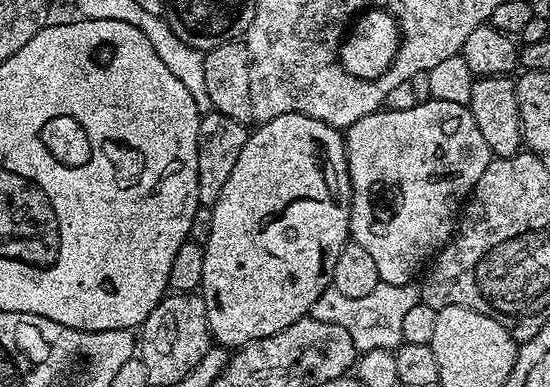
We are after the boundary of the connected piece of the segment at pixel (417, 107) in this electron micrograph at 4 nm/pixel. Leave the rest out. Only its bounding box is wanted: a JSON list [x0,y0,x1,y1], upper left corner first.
[344,98,492,286]

